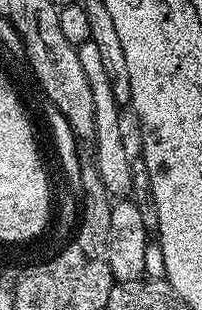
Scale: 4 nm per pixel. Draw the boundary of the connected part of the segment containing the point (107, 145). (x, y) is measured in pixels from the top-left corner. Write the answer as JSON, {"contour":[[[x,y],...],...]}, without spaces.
{"contour":[[[90,38],[77,44],[78,59],[80,66],[83,68],[92,90],[94,113],[95,113],[95,144],[96,156],[94,162],[96,164],[102,183],[109,193],[109,196],[114,199],[127,198],[131,193],[134,177],[132,175],[132,165],[128,155],[128,149],[124,141],[124,133],[122,131],[122,123],[120,114],[122,109],[114,99],[112,93],[112,85],[107,76],[107,72],[103,66],[103,61],[99,54],[97,44]]]}

